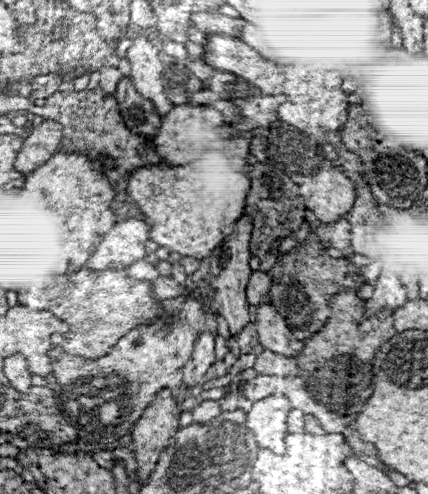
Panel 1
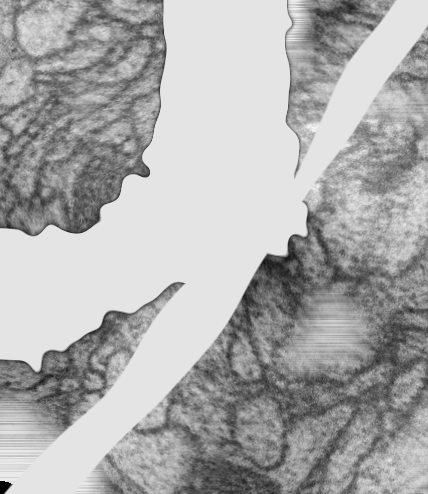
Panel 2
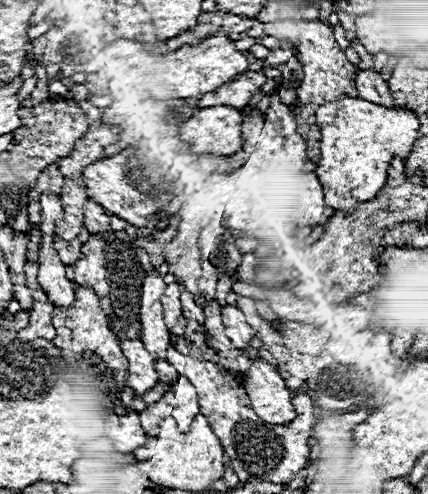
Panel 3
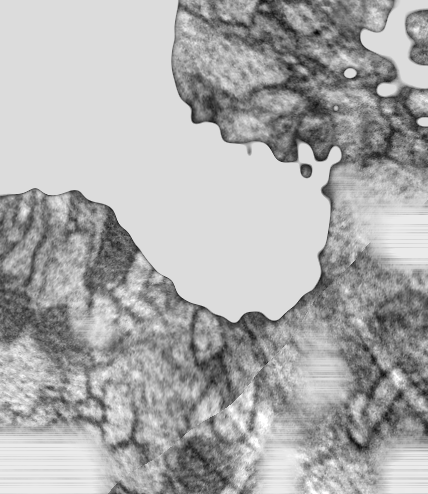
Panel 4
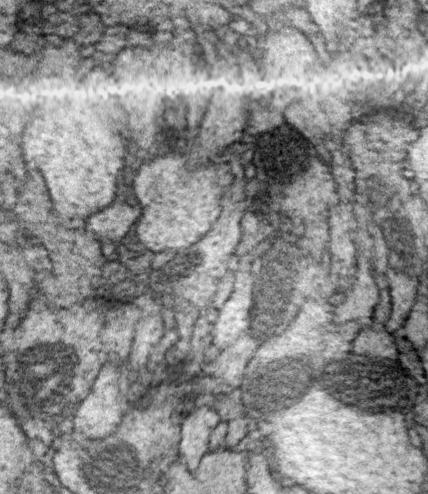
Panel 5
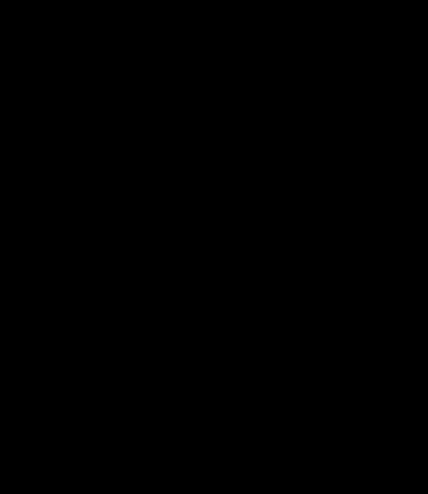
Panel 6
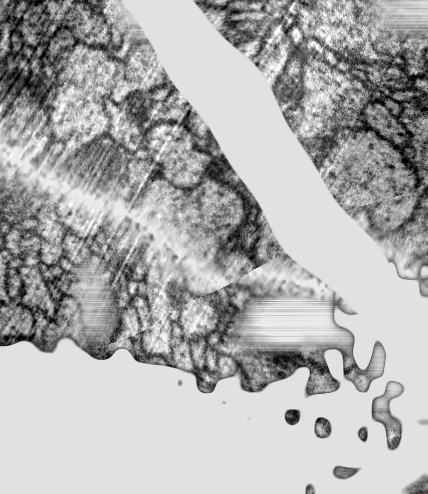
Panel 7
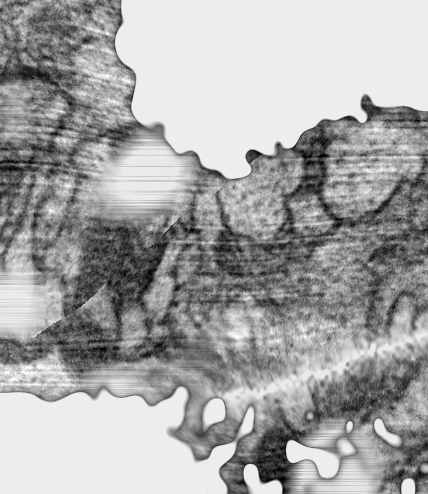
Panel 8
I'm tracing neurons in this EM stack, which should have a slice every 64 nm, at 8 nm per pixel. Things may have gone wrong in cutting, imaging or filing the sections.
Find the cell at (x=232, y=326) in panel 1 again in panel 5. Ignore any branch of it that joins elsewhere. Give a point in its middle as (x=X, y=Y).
(x=193, y=273)

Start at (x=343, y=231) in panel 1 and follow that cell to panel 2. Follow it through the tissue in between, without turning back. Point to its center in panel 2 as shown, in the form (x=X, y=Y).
(x=114, y=134)

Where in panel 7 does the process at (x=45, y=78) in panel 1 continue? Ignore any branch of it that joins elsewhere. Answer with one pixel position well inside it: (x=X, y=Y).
(x=393, y=78)

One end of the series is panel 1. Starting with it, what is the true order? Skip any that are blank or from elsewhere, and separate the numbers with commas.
1, 7, 5, 8, 3, 4, 2

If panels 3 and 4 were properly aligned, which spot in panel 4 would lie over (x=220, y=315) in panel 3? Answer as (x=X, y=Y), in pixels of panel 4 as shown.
(x=193, y=317)

